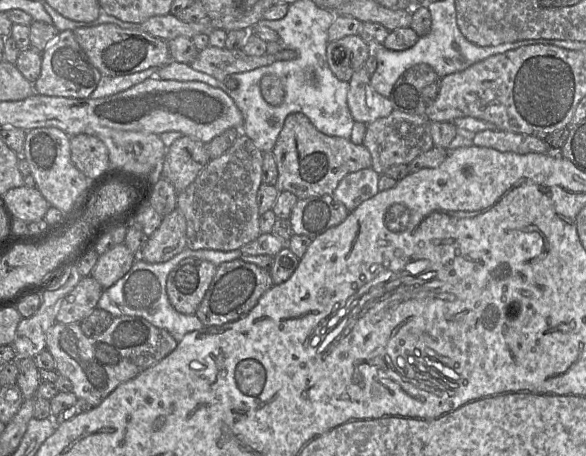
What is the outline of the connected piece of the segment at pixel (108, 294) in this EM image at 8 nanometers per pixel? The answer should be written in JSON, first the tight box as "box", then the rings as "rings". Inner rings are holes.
{"box":[97,248,241,342],"rings":[[[185,248],[182,252],[164,263],[147,263],[141,259],[136,259],[130,270],[121,279],[111,287],[103,290],[97,308],[109,312],[113,317],[136,316],[144,318],[152,325],[167,330],[179,342],[187,333],[200,330],[205,326],[195,314],[182,314],[171,305],[166,290],[168,274],[179,262],[186,258],[206,260],[215,266],[219,266],[222,263],[240,259],[241,255],[240,249],[219,251]]]}

